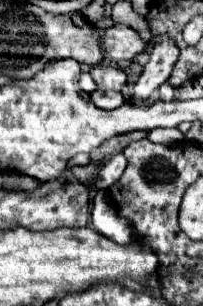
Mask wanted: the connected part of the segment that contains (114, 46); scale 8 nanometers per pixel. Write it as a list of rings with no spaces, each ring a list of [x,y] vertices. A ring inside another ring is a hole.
[[[114,24],[108,30],[104,30],[102,36],[102,52],[108,60],[134,60],[138,54],[146,50],[146,42],[140,38],[140,34],[126,26],[126,24]]]

